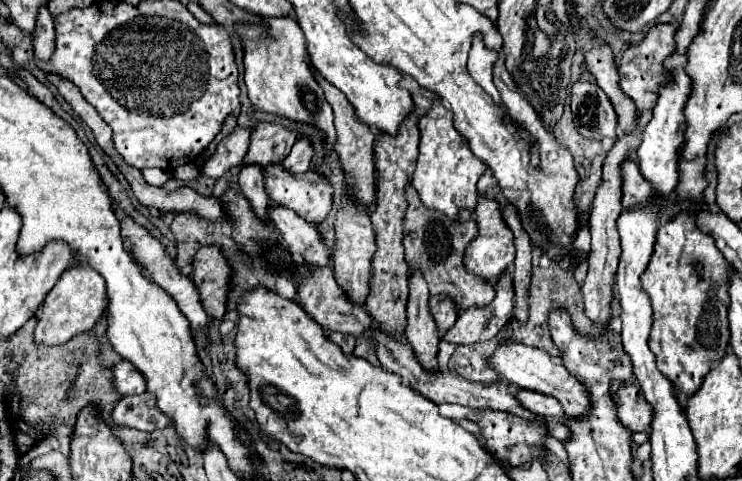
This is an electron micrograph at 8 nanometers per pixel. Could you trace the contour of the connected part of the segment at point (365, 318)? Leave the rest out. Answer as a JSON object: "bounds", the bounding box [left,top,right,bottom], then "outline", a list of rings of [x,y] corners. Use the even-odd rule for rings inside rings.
{"bounds":[298,267,372,337],"outline":[[[324,267],[324,269],[312,269],[312,277],[308,277],[308,281],[298,281],[298,287],[300,287],[300,305],[304,307],[304,311],[314,319],[318,321],[324,329],[330,329],[330,331],[340,331],[340,333],[348,333],[348,335],[354,335],[358,337],[360,333],[364,333],[370,325],[372,325],[372,319],[368,315],[368,311],[364,307],[356,307],[352,305],[342,289],[336,285],[334,281],[334,273],[332,273],[332,267]]]}

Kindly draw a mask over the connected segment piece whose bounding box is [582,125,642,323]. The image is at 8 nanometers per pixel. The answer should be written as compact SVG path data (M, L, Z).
M638 125L636 133L628 133L628 135L620 135L616 145L612 147L612 151L606 155L604 161L604 175L602 175L602 185L596 191L596 199L590 211L590 233L592 233L592 251L588 255L588 275L586 281L582 285L582 295L584 295L584 305L586 305L586 315L596 321L596 323L606 323L612 319L612 311L610 311L610 301L614 297L612 291L612 283L614 283L614 273L618 267L618 257L620 257L620 239L618 239L618 231L616 231L616 219L622 211L620 205L620 163L624 159L628 159L628 149L636 149L640 145L640 135L642 135L642 125Z

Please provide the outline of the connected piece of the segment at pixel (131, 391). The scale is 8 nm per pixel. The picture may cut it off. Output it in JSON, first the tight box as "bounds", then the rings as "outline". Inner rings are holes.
{"bounds":[112,361,144,397],"outline":[[[118,361],[112,365],[112,385],[114,391],[118,391],[122,397],[124,395],[140,395],[144,393],[144,377],[140,377],[140,373],[136,373],[136,369],[132,369],[132,365],[128,365],[128,361]]]}

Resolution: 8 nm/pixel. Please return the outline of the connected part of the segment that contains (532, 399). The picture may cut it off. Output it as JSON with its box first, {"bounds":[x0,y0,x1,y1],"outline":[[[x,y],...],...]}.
{"bounds":[516,389,564,419],"outline":[[[518,389],[516,399],[530,413],[544,415],[546,419],[560,419],[560,417],[564,417],[562,405],[554,397],[550,397],[550,395],[536,393],[536,391],[528,391],[528,389]]]}

